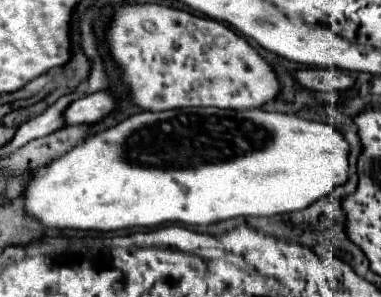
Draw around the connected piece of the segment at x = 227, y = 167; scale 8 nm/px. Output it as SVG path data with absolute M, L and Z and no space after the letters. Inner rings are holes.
M186 108L186 110L164 110L164 112L140 112L114 128L102 130L90 136L86 142L78 144L74 150L52 162L40 176L36 176L26 192L24 206L30 216L36 216L48 228L74 228L74 230L100 230L112 232L122 228L154 228L166 222L180 222L188 226L212 224L236 216L274 216L284 212L294 212L310 206L312 202L328 196L336 184L344 184L348 178L348 160L346 160L348 144L346 140L322 122L308 122L304 118L292 114L278 112L262 112L262 110L214 110L214 108Z

